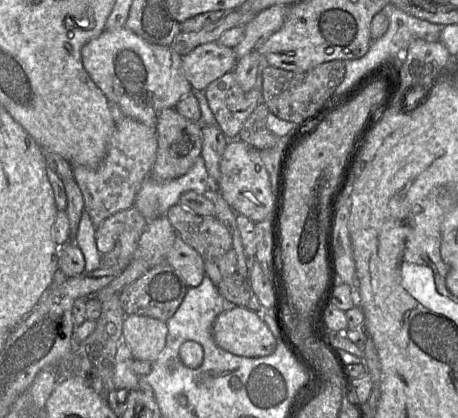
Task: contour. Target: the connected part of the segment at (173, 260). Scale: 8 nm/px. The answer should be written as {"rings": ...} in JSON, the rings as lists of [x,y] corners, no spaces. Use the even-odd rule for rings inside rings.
{"rings":[[[176,236],[165,262],[181,275],[188,288],[198,286],[205,275],[203,257],[179,236]]]}

